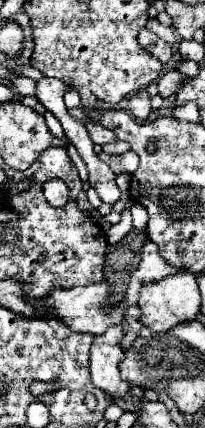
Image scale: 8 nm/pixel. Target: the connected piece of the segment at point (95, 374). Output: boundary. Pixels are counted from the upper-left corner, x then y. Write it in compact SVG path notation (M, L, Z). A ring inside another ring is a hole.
M115 325L95 337L91 347L91 381L111 397L123 397L131 389L119 375L119 363L123 361L123 349L119 347L121 337L123 329Z

